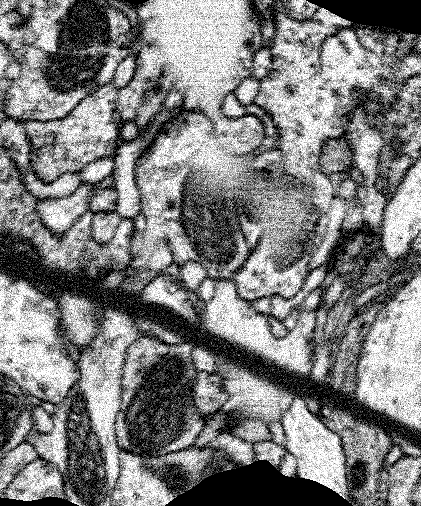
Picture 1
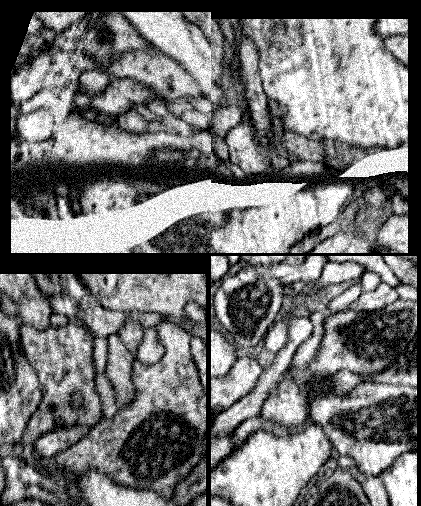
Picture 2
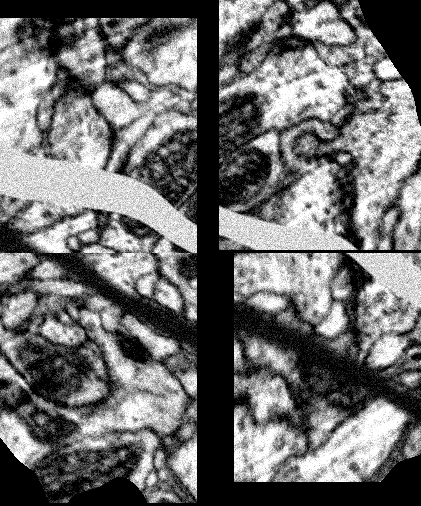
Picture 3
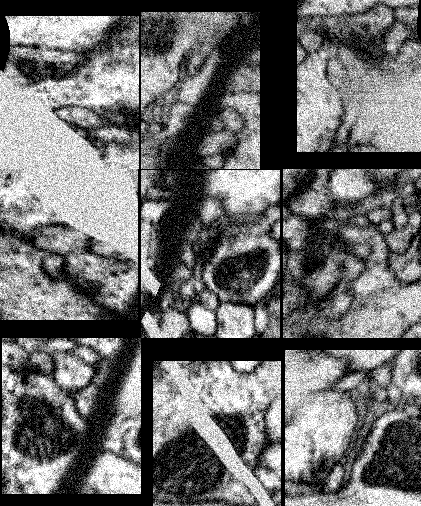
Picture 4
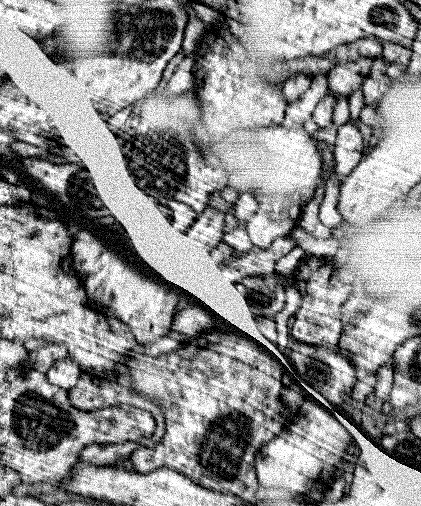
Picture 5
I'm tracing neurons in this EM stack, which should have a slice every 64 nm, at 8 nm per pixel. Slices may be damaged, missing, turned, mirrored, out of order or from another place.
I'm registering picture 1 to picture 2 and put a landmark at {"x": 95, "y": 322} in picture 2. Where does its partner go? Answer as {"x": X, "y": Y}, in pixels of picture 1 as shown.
{"x": 121, "y": 158}

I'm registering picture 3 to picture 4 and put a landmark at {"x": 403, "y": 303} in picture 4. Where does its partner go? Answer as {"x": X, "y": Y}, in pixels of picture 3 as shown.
{"x": 109, "y": 410}

